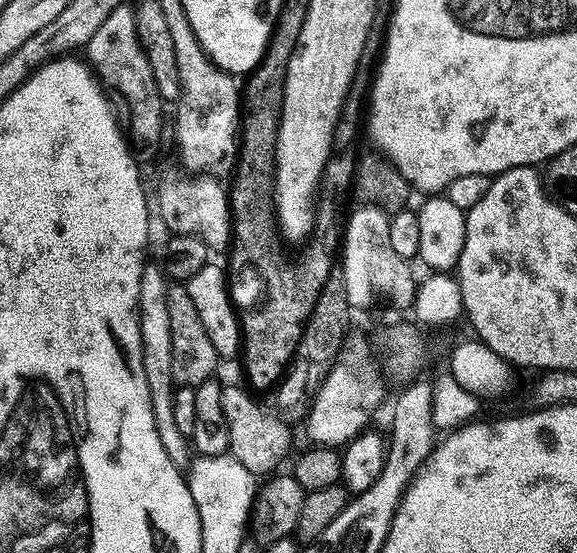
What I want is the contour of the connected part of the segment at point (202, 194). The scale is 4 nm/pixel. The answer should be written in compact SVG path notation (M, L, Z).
M202 176L199 178L190 178L186 180L170 180L163 186L158 200L158 208L162 214L162 218L166 223L167 229L171 233L180 236L197 236L209 248L211 253L225 253L232 244L232 217L230 215L230 202L228 192L225 187L221 188L219 181L214 178Z

